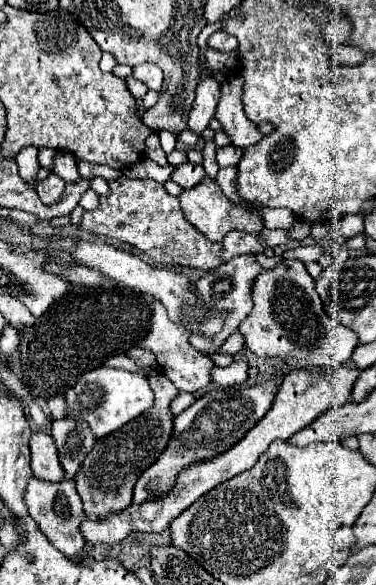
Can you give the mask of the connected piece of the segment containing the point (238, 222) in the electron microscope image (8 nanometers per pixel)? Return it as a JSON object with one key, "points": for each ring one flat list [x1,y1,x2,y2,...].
{"points":[[207,176,191,190,183,190,183,194,179,196,179,202,181,202,181,210,185,214,185,220,191,222,201,234,205,234,213,242,221,242,223,236,231,230,243,230,243,232,255,234,263,228,263,218,257,212,249,212,241,206,231,204,225,198,225,194,221,192,221,188,217,186,217,182,207,178]]}

